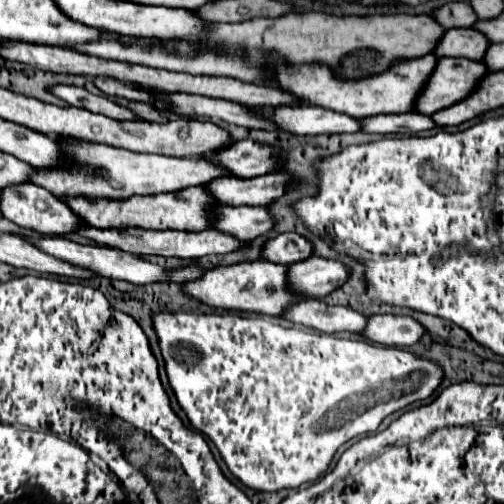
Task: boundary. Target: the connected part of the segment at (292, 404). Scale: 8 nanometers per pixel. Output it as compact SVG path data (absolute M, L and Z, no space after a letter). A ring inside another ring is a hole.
M232 311L222 312L222 315L216 315L216 313L220 314L220 312L210 313L214 315L156 313L154 329L160 339L160 349L162 349L162 355L166 361L166 373L170 379L170 387L174 389L180 407L186 411L190 425L194 429L206 433L214 441L214 445L218 447L228 469L244 485L248 485L256 491L280 491L280 489L290 489L290 487L298 487L302 483L316 481L320 475L324 475L324 471L328 469L328 463L334 457L334 451L342 443L346 443L348 439L352 439L356 435L374 433L386 415L390 415L398 409L404 409L406 405L410 405L414 401L426 399L428 395L432 395L432 391L438 387L438 383L442 379L442 369L436 363L432 363L428 359L420 359L408 351L400 351L400 349L392 349L392 347L374 347L364 341L336 339L336 336L331 334L324 335L324 333L315 333L314 331L303 331L301 326L293 326L292 323L280 317L257 314L253 316L255 319L246 319L246 317L238 317L238 314Z

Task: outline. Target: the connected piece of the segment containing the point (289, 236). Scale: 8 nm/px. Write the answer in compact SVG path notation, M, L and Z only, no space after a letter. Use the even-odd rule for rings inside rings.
M280 233L266 241L262 257L272 263L292 265L312 255L312 243L298 233Z

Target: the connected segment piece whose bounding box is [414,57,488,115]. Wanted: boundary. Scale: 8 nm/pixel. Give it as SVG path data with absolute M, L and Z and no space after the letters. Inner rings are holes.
M438 59L432 75L422 85L420 95L414 101L418 113L432 115L448 105L454 105L460 97L466 97L472 91L472 85L484 77L488 69L482 61L472 59Z

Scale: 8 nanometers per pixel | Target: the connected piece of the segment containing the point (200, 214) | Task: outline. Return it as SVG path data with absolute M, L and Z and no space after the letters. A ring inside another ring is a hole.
M200 187L180 189L176 193L160 195L132 195L128 199L106 197L62 197L62 201L92 227L144 227L144 229L180 229L180 231L204 231L210 227L208 207L216 205L210 193Z

